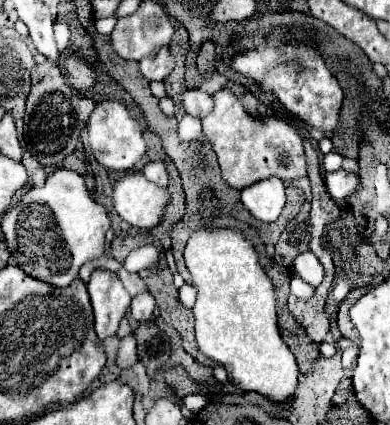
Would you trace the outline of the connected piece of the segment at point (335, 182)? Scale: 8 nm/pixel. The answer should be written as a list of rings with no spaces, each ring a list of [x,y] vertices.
[[[341,168],[337,172],[325,174],[325,186],[327,186],[327,192],[333,200],[343,200],[343,198],[355,194],[359,190],[357,182],[359,182],[359,176],[351,170]]]

